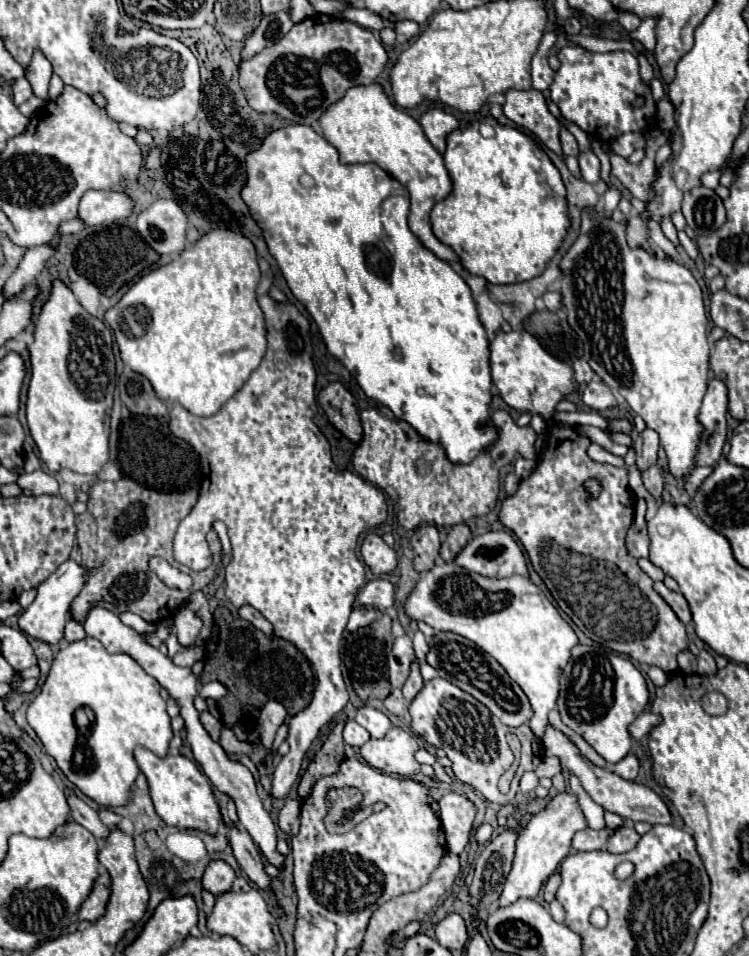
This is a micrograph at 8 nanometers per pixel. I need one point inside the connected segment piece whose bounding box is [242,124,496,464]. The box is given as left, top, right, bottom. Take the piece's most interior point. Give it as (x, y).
(338, 231)

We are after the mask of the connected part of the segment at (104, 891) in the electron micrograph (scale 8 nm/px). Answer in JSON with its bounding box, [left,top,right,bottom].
[78,868,110,922]

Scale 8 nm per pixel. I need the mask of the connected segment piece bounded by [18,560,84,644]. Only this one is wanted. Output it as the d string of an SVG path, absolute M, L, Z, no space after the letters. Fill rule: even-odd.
M66 560L48 580L44 580L38 586L38 594L34 602L18 614L18 626L22 632L28 636L46 642L46 644L60 644L64 638L64 624L66 624L66 614L70 610L72 600L84 586L84 568L76 560Z

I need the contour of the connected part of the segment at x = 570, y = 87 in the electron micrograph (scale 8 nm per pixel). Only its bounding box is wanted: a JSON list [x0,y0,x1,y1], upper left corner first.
[550,46,656,140]

